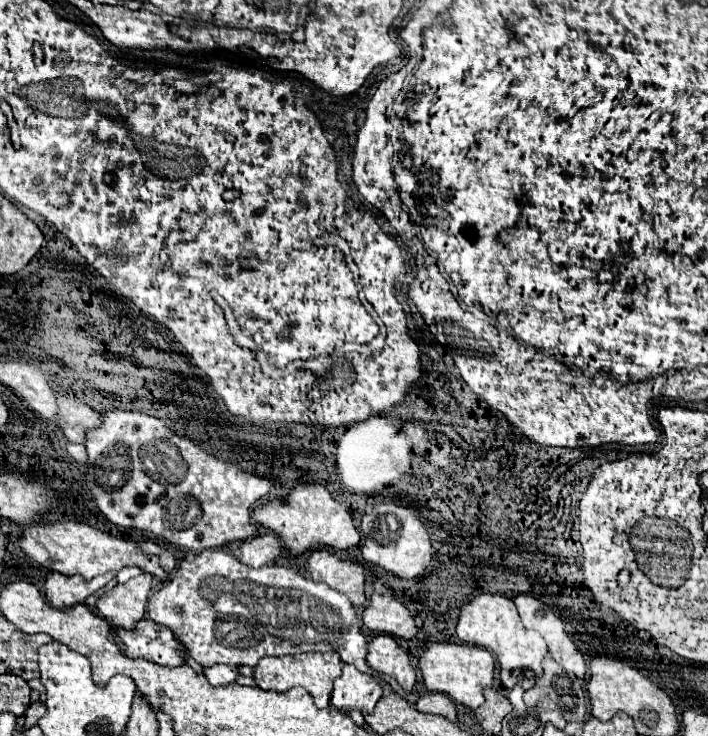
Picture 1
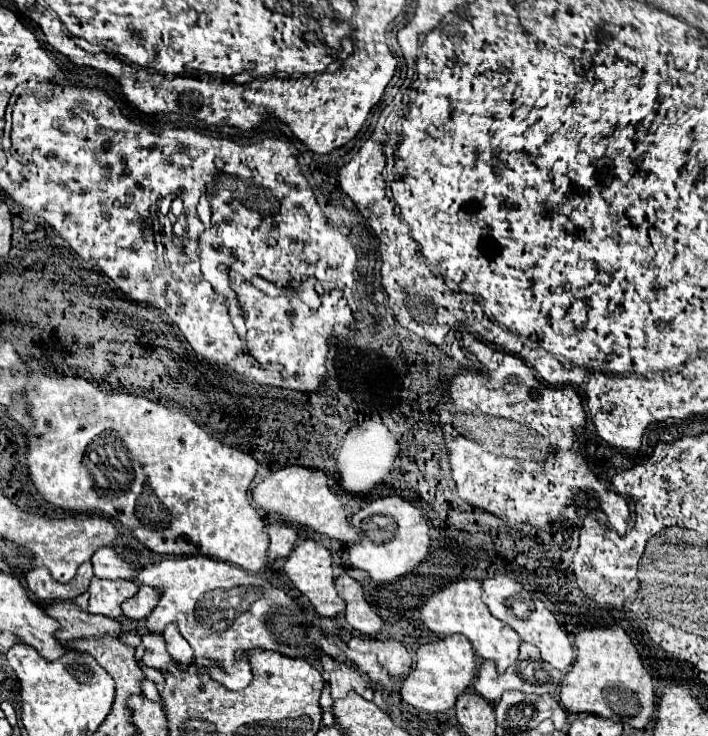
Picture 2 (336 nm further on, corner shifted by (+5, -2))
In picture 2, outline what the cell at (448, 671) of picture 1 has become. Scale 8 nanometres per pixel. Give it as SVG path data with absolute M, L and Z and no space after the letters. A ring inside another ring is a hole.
M450 635L436 643L420 645L416 651L416 667L402 681L400 695L406 703L424 713L442 713L456 705L458 695L466 691L466 687L476 677L476 655L470 641L462 635Z

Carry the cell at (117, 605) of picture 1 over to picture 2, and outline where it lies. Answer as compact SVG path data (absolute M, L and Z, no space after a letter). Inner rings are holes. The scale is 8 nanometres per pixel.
M92 577L90 583L90 605L88 611L96 615L106 615L118 619L122 615L122 601L130 599L138 585L130 579L98 579Z

